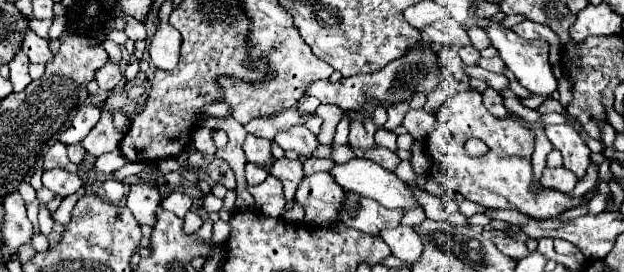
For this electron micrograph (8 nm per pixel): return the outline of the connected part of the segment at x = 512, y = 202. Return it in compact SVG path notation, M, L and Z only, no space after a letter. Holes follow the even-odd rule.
M466 89L450 97L436 113L436 127L428 133L426 147L436 163L432 177L446 189L446 193L458 193L464 199L478 203L486 209L516 209L534 219L548 219L576 207L582 199L568 199L560 191L542 189L540 193L530 191L532 165L530 151L534 151L534 133L516 123L510 115L496 119L482 103L478 91ZM468 139L480 139L488 145L488 153L482 157L470 157L464 151Z

